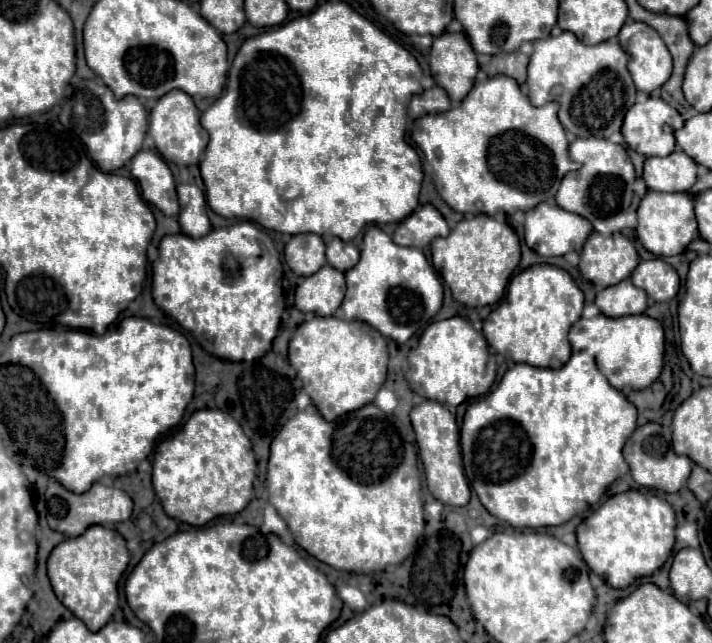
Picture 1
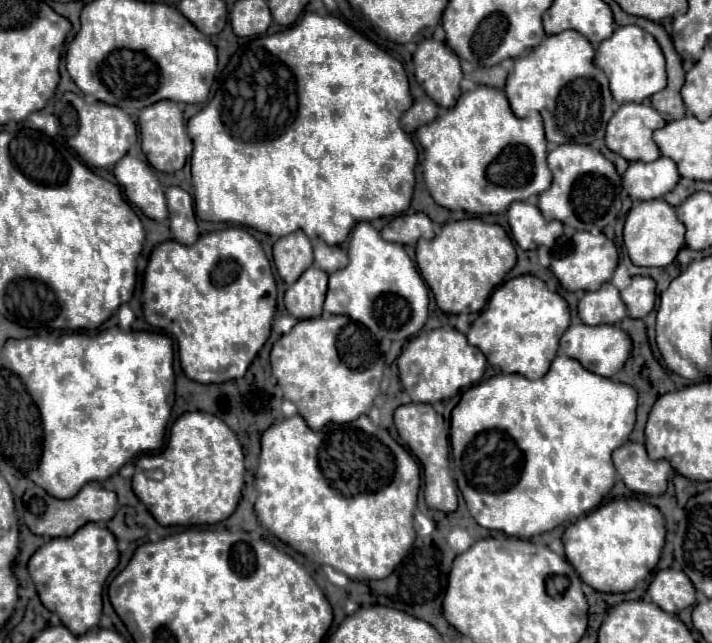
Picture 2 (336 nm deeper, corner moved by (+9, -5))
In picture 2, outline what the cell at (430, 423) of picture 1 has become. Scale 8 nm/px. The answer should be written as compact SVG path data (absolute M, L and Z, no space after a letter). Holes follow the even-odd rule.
M408 403L408 405L400 405L394 411L394 425L404 445L412 451L412 455L418 457L418 461L424 467L426 505L438 511L456 511L458 493L450 475L450 445L448 445L448 433L446 433L442 415L438 415L434 407L428 403Z

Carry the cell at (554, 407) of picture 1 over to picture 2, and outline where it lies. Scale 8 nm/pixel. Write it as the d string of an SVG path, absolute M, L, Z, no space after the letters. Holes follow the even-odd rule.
M558 355L550 371L536 381L520 375L496 375L472 385L452 411L449 434L452 469L470 515L486 529L528 539L596 509L614 487L616 471L610 455L628 441L636 421L636 405L634 387L594 375L566 355Z

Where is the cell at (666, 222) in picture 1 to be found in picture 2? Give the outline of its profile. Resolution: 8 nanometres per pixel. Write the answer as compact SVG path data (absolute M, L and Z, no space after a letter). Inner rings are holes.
M650 199L636 203L624 223L624 245L634 265L640 267L666 267L670 265L678 251L684 247L684 225L678 221L676 211L662 199Z

